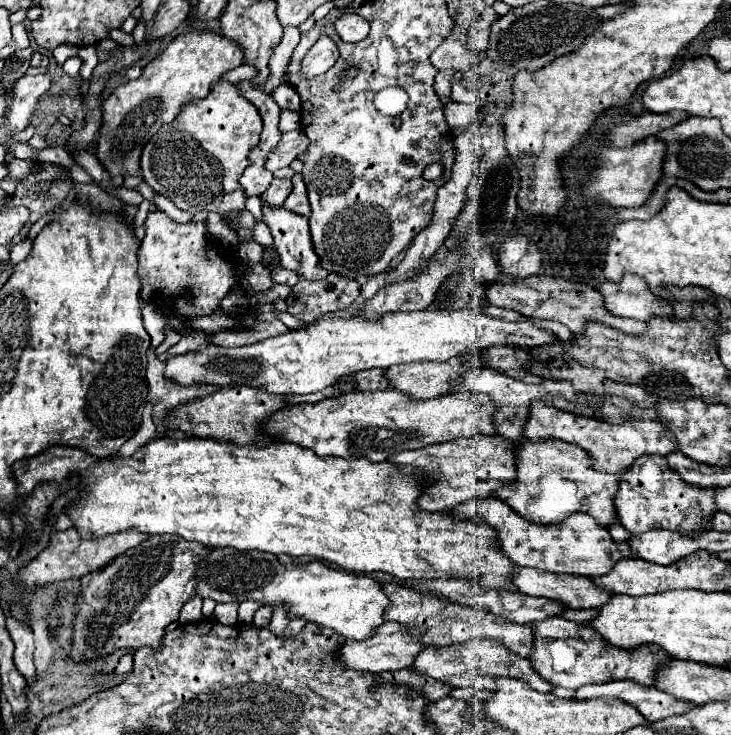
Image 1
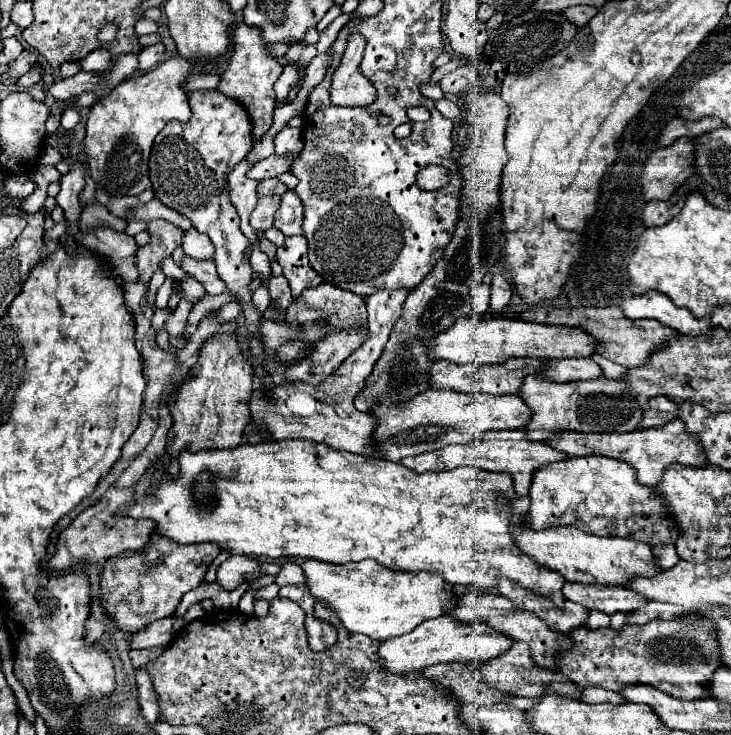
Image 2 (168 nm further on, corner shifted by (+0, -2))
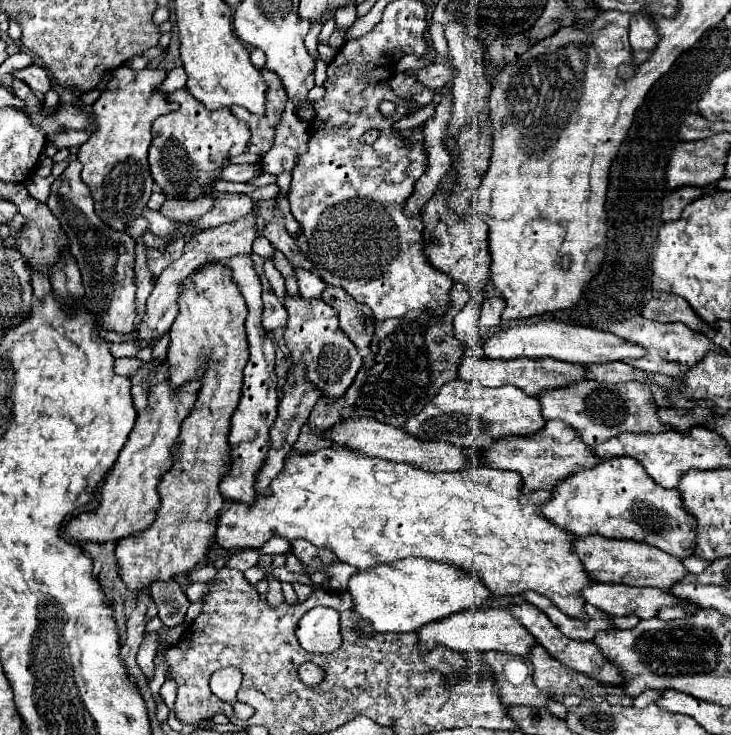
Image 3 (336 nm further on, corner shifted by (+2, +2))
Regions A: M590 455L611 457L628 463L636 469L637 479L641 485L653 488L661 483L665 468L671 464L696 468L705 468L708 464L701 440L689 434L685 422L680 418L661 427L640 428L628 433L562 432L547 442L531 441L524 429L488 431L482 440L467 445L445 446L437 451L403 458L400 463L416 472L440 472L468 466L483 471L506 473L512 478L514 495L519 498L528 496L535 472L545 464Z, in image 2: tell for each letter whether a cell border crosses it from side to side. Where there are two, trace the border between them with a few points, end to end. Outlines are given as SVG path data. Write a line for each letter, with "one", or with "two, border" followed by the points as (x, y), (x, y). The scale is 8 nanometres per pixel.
A: two, border (545, 442), (560, 449), (569, 457)

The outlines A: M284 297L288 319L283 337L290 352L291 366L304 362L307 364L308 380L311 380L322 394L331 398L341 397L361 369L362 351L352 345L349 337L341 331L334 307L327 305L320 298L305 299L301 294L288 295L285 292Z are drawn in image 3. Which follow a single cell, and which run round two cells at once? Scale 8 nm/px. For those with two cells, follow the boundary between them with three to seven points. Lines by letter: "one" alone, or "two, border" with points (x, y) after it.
A: one

